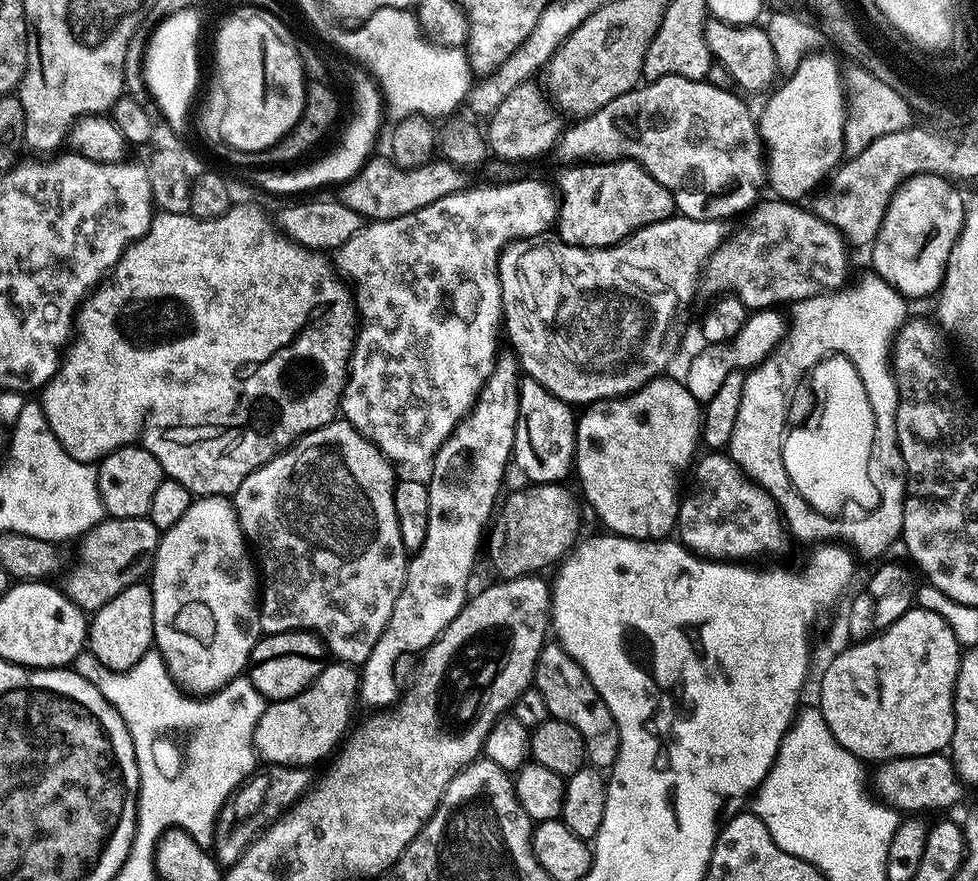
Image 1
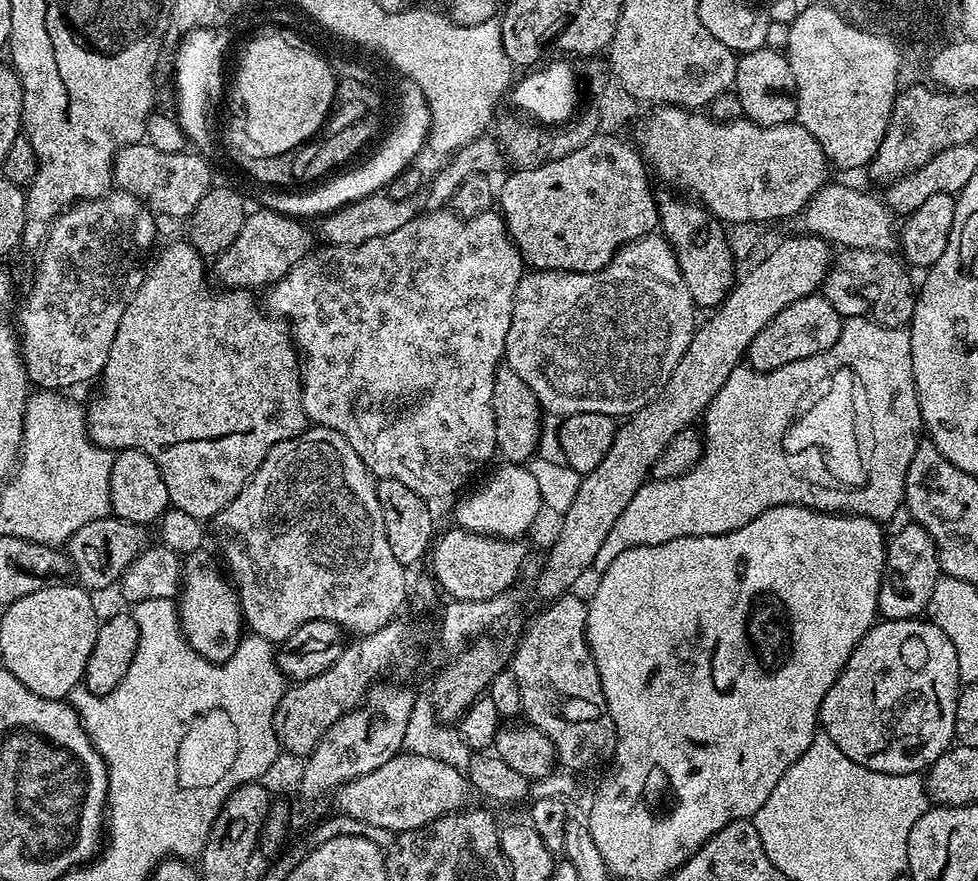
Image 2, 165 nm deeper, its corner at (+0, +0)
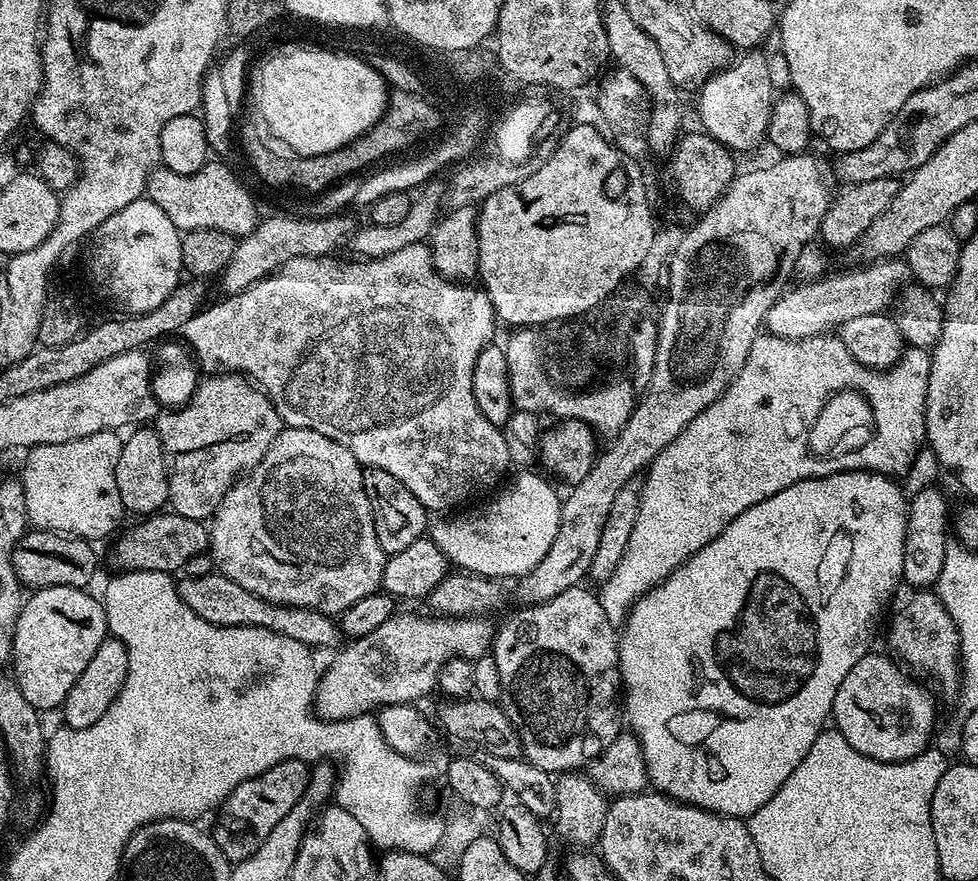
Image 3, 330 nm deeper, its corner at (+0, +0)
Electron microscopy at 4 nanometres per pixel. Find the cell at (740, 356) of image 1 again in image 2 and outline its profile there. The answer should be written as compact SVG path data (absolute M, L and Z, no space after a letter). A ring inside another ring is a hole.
M823 294L798 298L798 302L790 302L786 310L782 310L769 324L762 326L762 330L758 330L746 353L747 363L757 372L769 372L778 366L828 352L830 346L838 342L843 325L844 320L838 310L834 310L834 306Z

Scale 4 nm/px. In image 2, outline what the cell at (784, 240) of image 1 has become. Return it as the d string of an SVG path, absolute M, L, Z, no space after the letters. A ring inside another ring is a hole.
M869 248L841 251L829 268L827 278L824 279L822 294L831 302L834 310L838 310L841 318L862 316L866 320L875 320L877 324L885 324L887 328L903 328L911 325L918 288L915 283L912 285L912 276L907 272L909 269L899 259L896 261L896 258L895 255L875 252Z

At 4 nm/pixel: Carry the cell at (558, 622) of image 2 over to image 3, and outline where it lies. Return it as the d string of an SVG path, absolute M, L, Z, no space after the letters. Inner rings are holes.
M577 586L570 590L562 590L562 594L550 598L546 602L521 607L519 609L521 612L514 613L501 628L499 625L490 649L494 662L498 662L498 675L502 677L502 694L498 703L503 708L506 718L510 718L510 722L518 734L523 759L553 774L583 769L592 761L597 760L606 750L606 746L610 746L610 742L614 742L622 731L622 685L620 682L618 628L617 625L610 622L610 618L606 618L606 610L602 610L599 595L593 589L591 592L590 589L584 587Z

